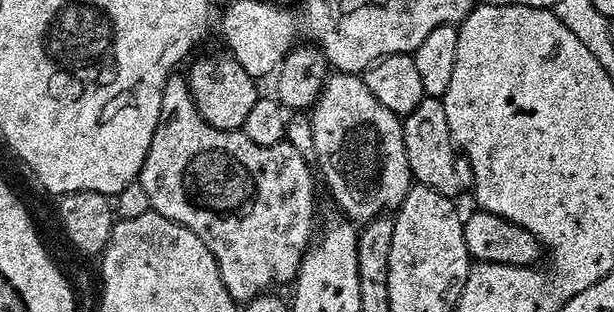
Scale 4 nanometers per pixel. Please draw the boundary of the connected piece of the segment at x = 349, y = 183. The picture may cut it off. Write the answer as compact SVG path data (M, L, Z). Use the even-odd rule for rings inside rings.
M333 72L325 77L322 100L315 106L310 120L318 138L319 176L323 184L324 181L328 184L332 197L336 200L335 208L343 216L353 223L367 223L400 208L402 199L414 184L412 172L406 163L406 149L402 143L402 121L397 114L382 107L382 103L378 103L374 95L370 95L363 76Z

